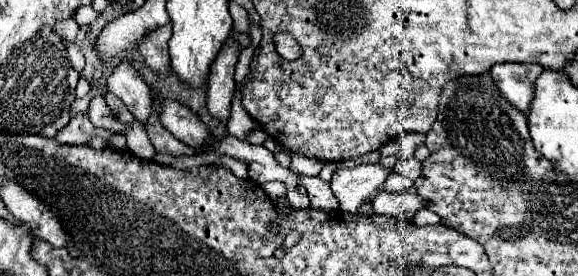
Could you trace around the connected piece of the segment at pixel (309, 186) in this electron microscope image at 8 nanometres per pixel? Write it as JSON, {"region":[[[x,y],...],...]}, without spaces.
{"region":[[[301,176],[301,186],[307,190],[311,198],[311,208],[315,210],[335,210],[337,208],[337,198],[333,196],[329,182],[323,182],[321,178],[309,178]]]}

